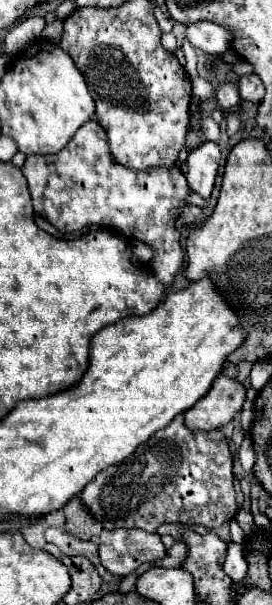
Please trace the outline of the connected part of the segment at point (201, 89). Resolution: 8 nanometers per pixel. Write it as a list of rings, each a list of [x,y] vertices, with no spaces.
[[[199,75],[191,77],[191,83],[193,83],[193,93],[195,93],[197,97],[201,97],[201,99],[211,97],[213,91],[215,91],[215,87],[213,87],[209,81],[205,81],[203,77],[199,77]]]

